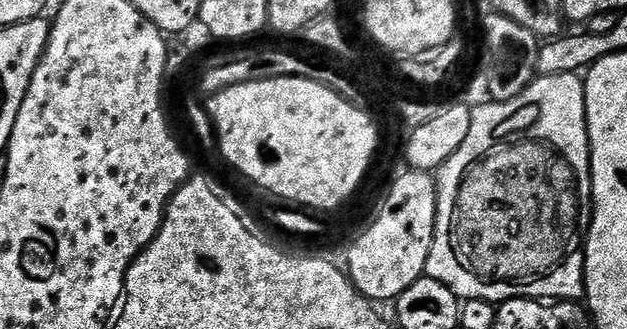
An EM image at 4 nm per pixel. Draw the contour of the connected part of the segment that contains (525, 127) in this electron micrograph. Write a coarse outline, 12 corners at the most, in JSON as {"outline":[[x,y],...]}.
{"outline":[[581,75],[472,111],[425,275],[586,294]]}

